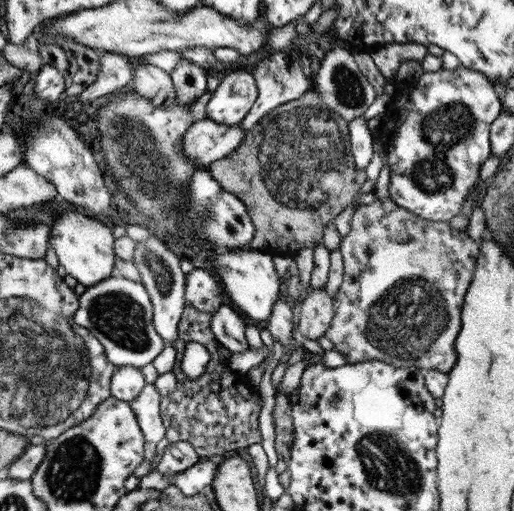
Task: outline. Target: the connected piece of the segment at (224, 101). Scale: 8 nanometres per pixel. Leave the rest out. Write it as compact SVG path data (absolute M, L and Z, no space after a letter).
M247 71L230 73L220 81L207 104L206 118L217 124L235 126L245 119L257 101L257 83Z

